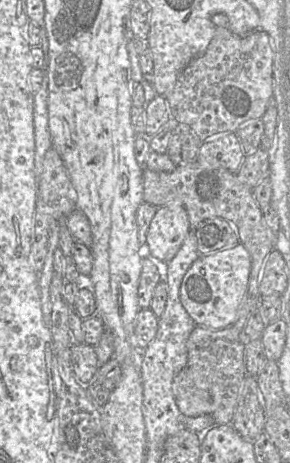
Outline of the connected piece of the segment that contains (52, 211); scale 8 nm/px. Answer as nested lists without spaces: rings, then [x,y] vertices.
[[[50,148],[44,155],[40,173],[37,173],[36,203],[34,215],[34,236],[31,250],[31,266],[37,273],[39,286],[39,273],[43,267],[49,247],[50,235],[55,226],[63,223],[64,220],[77,209],[76,190],[65,162],[59,152]]]

